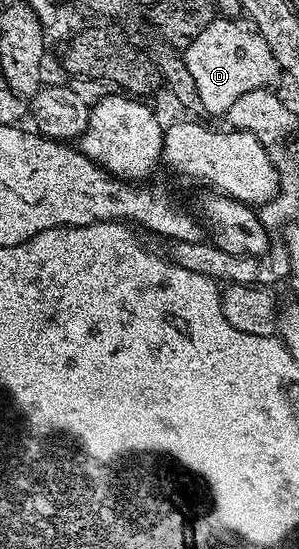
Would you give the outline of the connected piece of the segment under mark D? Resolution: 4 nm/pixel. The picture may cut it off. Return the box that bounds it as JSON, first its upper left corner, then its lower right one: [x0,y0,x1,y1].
[182,17,280,117]

